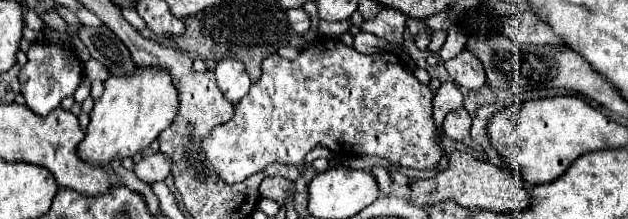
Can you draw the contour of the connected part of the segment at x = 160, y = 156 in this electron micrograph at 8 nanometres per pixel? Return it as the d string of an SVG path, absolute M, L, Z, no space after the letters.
M153 153L143 157L143 161L135 163L135 175L145 181L145 183L155 183L155 181L163 181L169 173L171 173L171 161L165 153Z

